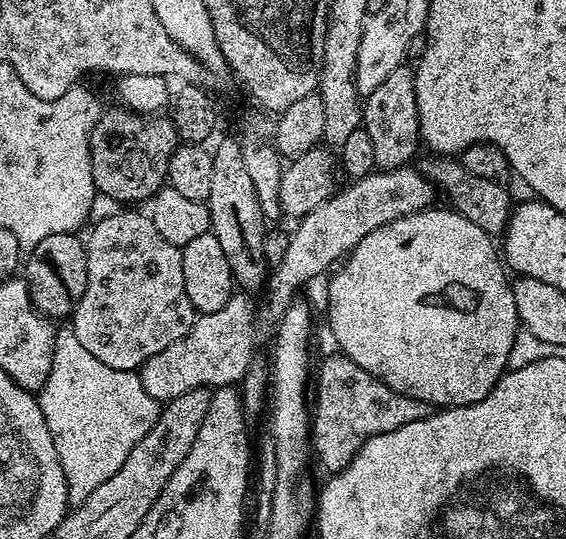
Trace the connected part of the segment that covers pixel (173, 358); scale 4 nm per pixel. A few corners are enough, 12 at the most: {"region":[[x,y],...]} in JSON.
{"region":[[235,295],[140,366],[160,403],[237,386],[258,313]]}

